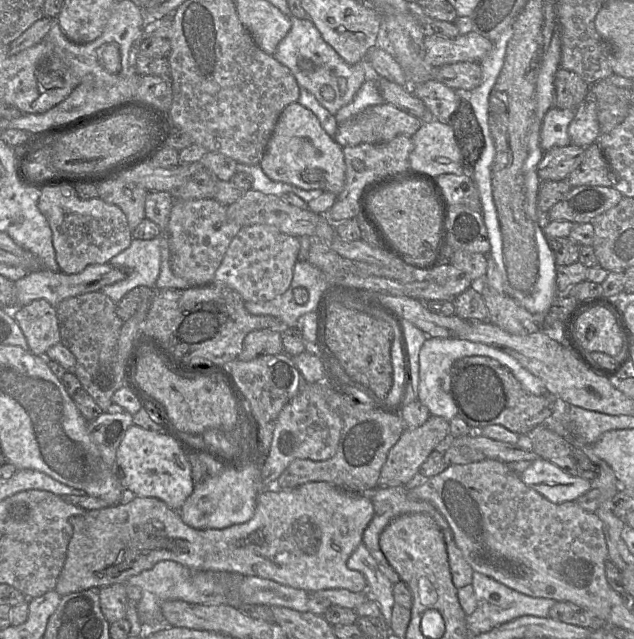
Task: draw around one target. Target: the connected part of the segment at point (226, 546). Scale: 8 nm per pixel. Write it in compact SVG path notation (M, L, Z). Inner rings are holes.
M308 482L291 489L269 488L258 494L253 517L240 524L234 524L222 529L195 529L187 525L180 517L178 511L171 509L165 502L153 497L137 497L128 494L126 500L114 506L108 506L98 510L89 510L82 515L72 518L73 535L67 547L67 555L64 566L57 579L55 591L64 596L70 593L87 590L92 587L104 587L115 583L125 583L131 576L137 575L154 567L159 561L172 560L194 570L203 571L228 571L236 572L245 576L256 576L273 580L277 583L305 590L313 593L326 589L346 589L351 592L365 592L367 590L366 577L359 571L351 570L347 566L347 560L355 549L363 543L363 533L374 516L374 505L368 493L358 493L336 487L328 482Z

